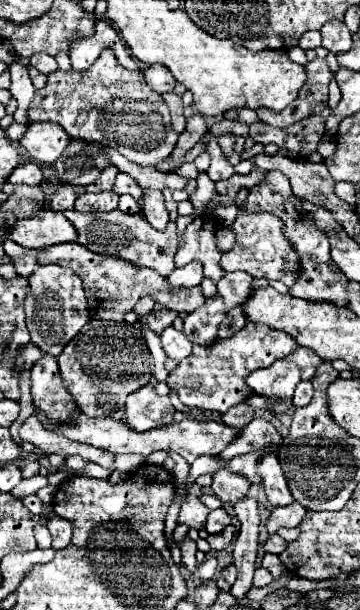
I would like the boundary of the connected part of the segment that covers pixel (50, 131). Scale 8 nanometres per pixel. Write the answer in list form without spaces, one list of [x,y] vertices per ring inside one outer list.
[[[32,122],[28,126],[28,134],[20,140],[20,144],[40,164],[52,164],[70,144],[70,136],[56,122]]]

